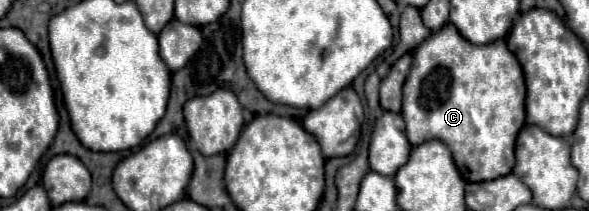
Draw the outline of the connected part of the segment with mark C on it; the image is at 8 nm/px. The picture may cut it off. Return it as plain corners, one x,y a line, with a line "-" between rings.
445,24
413,52
413,66
403,86
401,116
413,146
425,140
441,140
449,146
465,182
483,182
505,176
515,164
515,140
525,124
525,80
519,60
509,52
505,40
475,46
465,40
453,24

